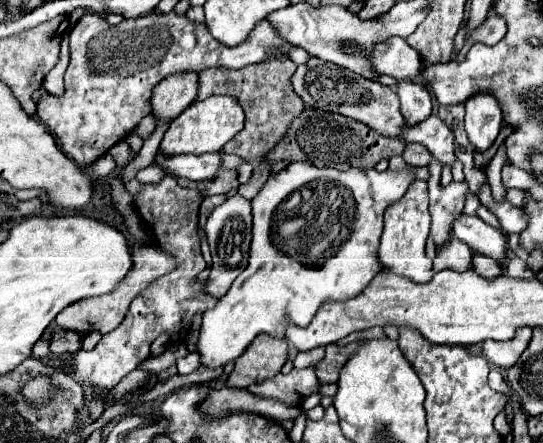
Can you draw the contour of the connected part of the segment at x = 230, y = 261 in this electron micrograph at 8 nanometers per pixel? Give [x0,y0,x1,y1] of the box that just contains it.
[203,194,251,298]

